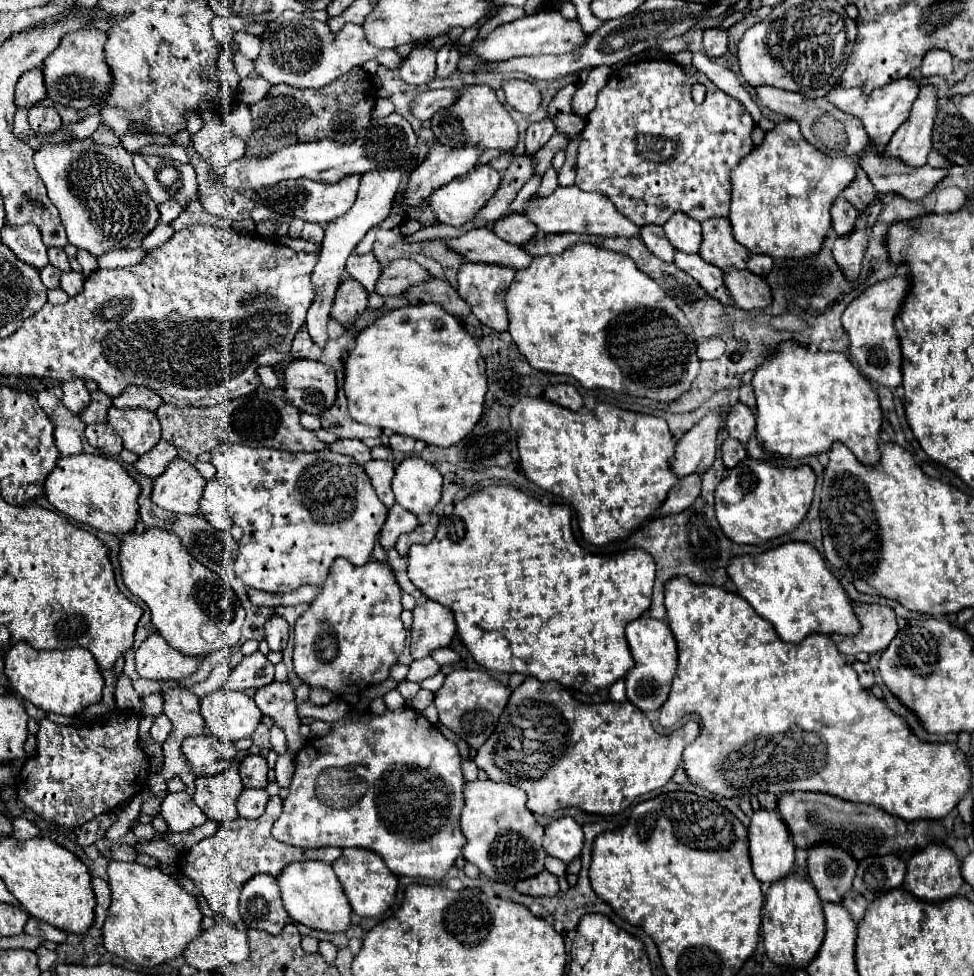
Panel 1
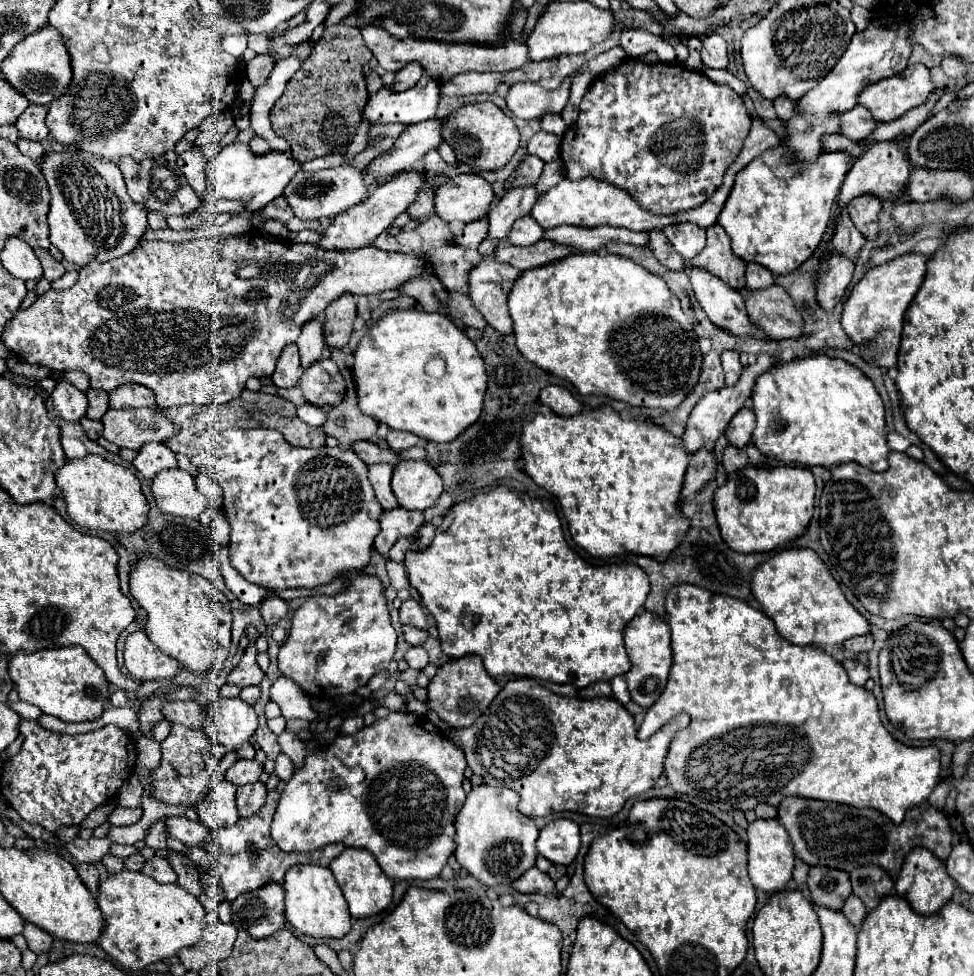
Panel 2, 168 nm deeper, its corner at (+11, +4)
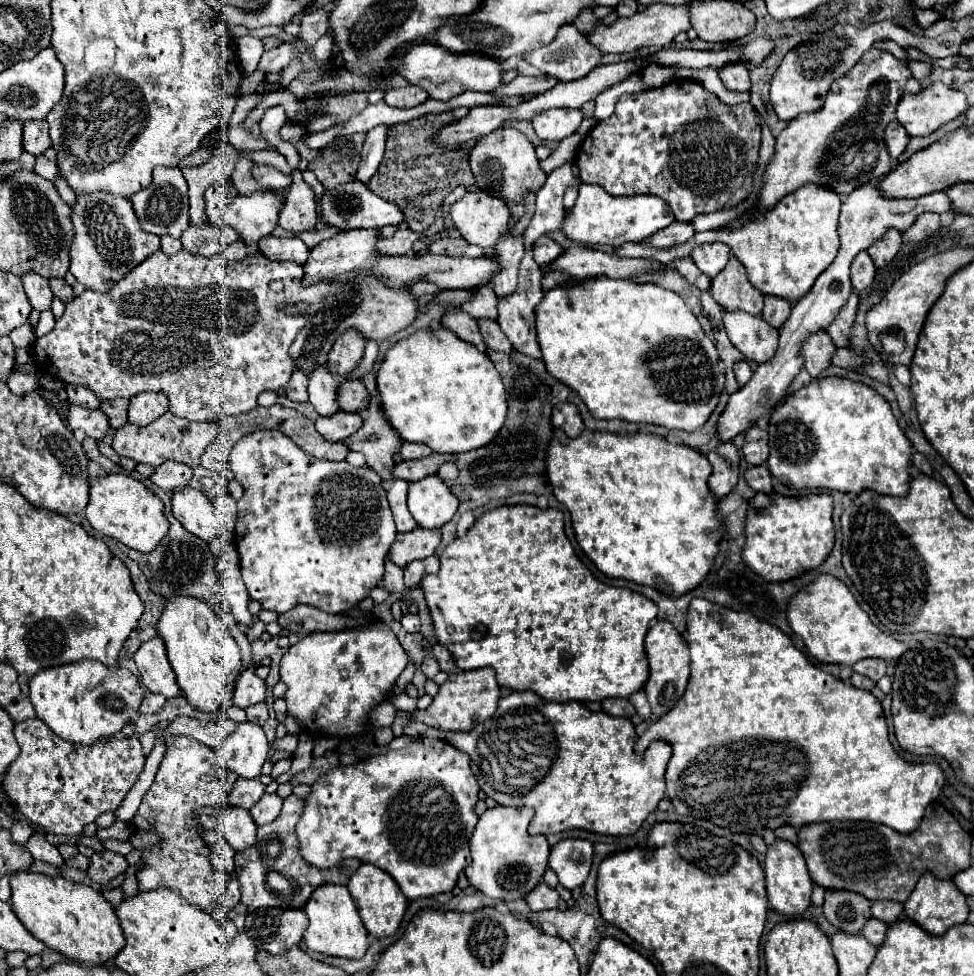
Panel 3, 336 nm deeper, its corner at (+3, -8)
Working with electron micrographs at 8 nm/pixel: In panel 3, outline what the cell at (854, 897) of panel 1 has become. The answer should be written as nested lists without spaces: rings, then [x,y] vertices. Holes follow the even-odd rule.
[[[871,918],[871,920],[867,920],[867,924],[865,924],[865,928],[863,928],[863,936],[865,936],[873,946],[879,948],[879,946],[883,944],[883,940],[885,940],[887,928],[889,928],[889,926],[887,926],[885,922]]]

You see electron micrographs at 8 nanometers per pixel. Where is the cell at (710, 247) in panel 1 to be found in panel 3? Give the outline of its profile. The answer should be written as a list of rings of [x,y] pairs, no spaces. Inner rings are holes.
[[[731,256],[727,268],[711,280],[711,294],[729,312],[741,310],[761,316],[765,296],[751,286],[743,264],[735,256]]]

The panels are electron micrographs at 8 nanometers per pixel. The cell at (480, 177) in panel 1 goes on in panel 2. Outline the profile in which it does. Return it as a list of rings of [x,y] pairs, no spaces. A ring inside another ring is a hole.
[[[459,174],[437,188],[435,214],[445,222],[473,222],[487,216],[493,198],[493,188],[481,174]]]

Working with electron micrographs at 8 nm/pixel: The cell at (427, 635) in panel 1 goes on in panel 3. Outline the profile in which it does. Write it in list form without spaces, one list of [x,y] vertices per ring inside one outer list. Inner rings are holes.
[[[411,612],[403,614],[403,616],[401,616],[401,626],[403,626],[403,630],[407,630],[407,632],[419,632],[419,628],[421,628],[419,616],[415,616],[415,614],[411,614]]]

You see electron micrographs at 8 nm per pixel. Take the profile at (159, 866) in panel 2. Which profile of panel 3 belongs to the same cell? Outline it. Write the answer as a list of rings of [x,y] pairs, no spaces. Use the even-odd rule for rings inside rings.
[[[169,736],[167,752],[151,788],[145,792],[143,802],[137,810],[137,816],[129,824],[141,832],[153,832],[159,836],[157,846],[141,850],[141,868],[137,870],[139,890],[157,890],[169,888],[179,892],[191,906],[201,908],[203,912],[213,912],[227,890],[227,880],[217,880],[209,864],[209,846],[201,838],[201,826],[195,820],[195,810],[203,806],[215,806],[227,796],[235,784],[235,772],[221,768],[215,758],[215,750],[197,742],[189,736]]]

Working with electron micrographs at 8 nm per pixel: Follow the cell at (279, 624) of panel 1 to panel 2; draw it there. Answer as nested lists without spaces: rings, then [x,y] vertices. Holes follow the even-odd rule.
[[[269,598],[265,600],[263,604],[259,604],[259,610],[261,610],[261,618],[267,626],[275,626],[289,610],[287,602],[283,598]]]

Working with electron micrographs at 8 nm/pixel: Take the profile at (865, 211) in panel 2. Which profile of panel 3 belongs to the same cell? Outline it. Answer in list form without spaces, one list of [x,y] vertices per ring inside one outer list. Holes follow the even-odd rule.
[[[889,230],[877,244],[873,244],[867,252],[869,256],[873,258],[877,270],[883,270],[887,268],[895,256],[901,252],[901,246],[903,246],[903,240],[901,240],[901,234],[897,230]]]

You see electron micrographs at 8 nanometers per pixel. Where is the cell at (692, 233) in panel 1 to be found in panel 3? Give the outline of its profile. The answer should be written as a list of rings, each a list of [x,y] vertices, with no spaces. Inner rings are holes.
[[[723,242],[703,244],[691,252],[691,260],[695,262],[695,266],[711,278],[717,276],[727,266],[729,258],[731,258],[731,248]]]

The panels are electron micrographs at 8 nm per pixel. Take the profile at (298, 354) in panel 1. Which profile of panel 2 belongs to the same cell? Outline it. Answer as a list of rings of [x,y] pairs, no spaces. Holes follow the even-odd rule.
[[[289,344],[287,348],[283,348],[283,352],[279,356],[277,368],[271,374],[271,380],[279,388],[291,388],[291,386],[297,386],[301,372],[303,372],[303,368],[301,368],[301,362],[299,362],[297,344]]]

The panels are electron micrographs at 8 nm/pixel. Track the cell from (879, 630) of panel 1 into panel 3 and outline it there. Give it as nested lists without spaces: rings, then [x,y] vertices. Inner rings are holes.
[[[867,658],[867,660],[857,662],[857,664],[853,666],[853,670],[855,670],[855,672],[859,672],[859,674],[863,674],[863,676],[867,676],[867,678],[871,678],[873,682],[877,682],[879,678],[883,678],[883,676],[885,676],[887,664],[885,664],[885,660]]]

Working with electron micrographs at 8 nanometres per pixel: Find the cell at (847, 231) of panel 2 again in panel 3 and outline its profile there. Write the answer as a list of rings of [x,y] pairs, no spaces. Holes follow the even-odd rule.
[[[861,252],[855,260],[853,260],[853,266],[851,266],[851,282],[853,282],[853,288],[857,292],[863,292],[867,290],[873,280],[875,280],[875,274],[877,274],[877,268],[871,260],[871,256],[867,252]]]

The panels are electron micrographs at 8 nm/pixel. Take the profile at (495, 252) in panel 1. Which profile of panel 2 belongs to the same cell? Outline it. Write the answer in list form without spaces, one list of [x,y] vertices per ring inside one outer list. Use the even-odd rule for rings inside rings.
[[[539,240],[533,246],[511,246],[509,242],[495,244],[493,258],[511,264],[513,268],[519,268],[523,272],[547,264],[551,260],[565,258],[567,254],[571,254],[571,248],[563,248],[559,244],[549,244],[547,240]]]

